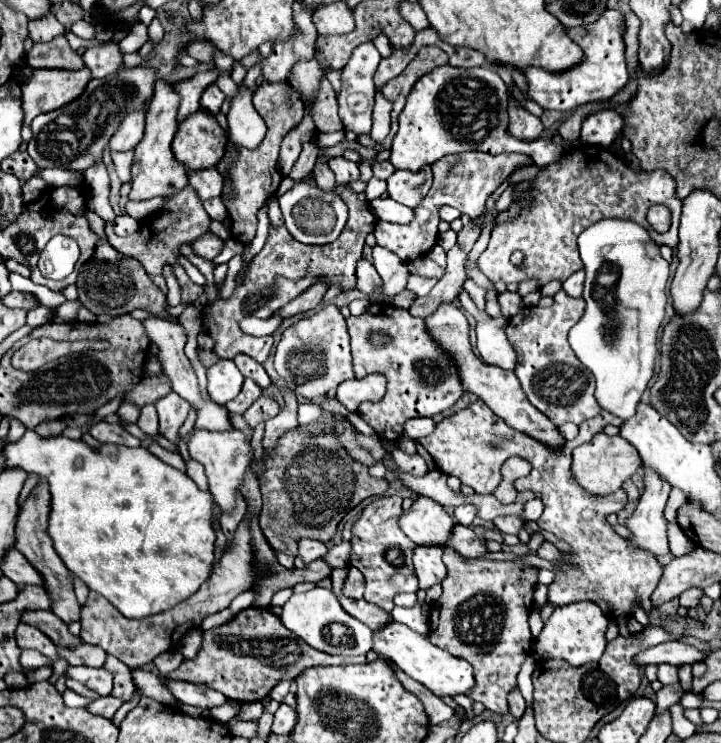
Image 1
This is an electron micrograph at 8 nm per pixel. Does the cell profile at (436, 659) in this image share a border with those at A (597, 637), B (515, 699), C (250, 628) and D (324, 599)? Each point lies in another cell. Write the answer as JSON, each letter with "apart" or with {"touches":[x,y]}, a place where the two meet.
{"A":"apart","B":"apart","C":{"touches":[377,652]},"D":{"touches":[371,640]}}

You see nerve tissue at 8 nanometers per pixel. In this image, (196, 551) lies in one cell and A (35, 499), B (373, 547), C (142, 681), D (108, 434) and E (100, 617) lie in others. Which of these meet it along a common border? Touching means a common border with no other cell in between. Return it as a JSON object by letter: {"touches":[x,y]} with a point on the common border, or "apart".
{"A":{"touches":[47,531]},"B":"apart","C":"apart","D":{"touches":[121,444]},"E":{"touches":[154,612]}}

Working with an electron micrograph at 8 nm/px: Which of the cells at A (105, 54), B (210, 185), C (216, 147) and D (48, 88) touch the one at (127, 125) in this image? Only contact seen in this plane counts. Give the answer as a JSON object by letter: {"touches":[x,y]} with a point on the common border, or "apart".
{"A":"apart","B":"apart","C":"apart","D":"apart"}

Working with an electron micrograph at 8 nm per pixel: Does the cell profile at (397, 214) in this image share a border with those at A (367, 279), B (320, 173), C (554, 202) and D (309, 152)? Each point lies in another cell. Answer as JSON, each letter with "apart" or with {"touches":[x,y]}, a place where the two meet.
{"A":"apart","B":"apart","C":"apart","D":"apart"}

